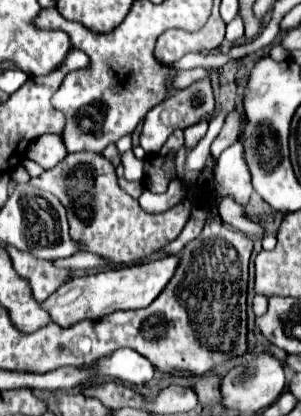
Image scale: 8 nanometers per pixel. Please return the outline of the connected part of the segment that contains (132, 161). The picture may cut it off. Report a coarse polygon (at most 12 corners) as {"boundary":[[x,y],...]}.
{"boundary":[[132,152],[122,156],[124,178],[142,180],[144,162],[138,160]]}

